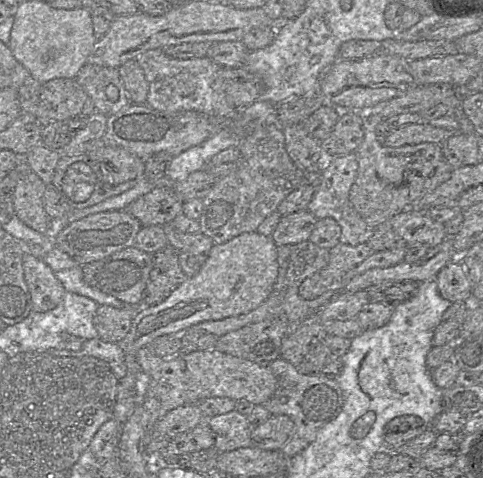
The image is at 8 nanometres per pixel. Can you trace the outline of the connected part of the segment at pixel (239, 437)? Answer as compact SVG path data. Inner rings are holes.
M236 410L209 418L208 425L214 433L214 449L218 453L252 446L255 427Z

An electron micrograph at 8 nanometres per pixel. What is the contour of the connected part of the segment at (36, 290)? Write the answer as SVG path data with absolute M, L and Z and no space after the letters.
M31 253L24 254L23 267L31 293L32 311L48 312L54 309L67 292L56 273L43 259Z

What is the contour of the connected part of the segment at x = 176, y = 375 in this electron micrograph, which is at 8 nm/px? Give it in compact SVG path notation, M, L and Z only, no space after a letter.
M150 344L136 353L136 360L142 371L149 376L146 396L152 396L160 402L162 415L210 397L227 397L235 401L247 400L254 405L264 405L277 389L277 379L269 365L260 365L216 349L162 358L154 353Z

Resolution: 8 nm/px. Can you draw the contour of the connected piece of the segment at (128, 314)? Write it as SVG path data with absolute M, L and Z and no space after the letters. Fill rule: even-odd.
M99 305L94 316L98 337L106 342L121 342L129 333L133 319L137 315L136 307L115 308L110 305Z

